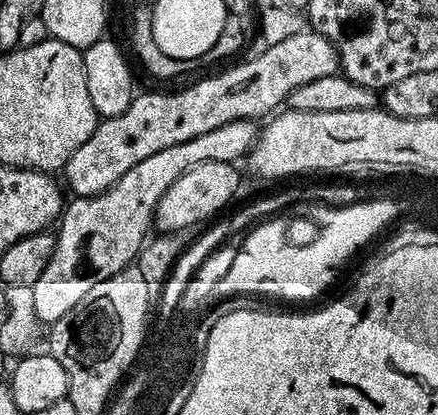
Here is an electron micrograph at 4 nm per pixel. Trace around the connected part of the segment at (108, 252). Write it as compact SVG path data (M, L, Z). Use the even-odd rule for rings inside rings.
M252 118L235 120L215 128L215 132L203 132L195 140L163 148L147 160L139 160L131 172L127 172L112 186L94 197L74 197L62 209L54 237L54 246L46 268L32 286L34 308L40 321L52 324L75 308L80 300L91 292L95 283L107 280L115 272L125 269L138 257L143 243L150 237L155 222L157 205L162 196L191 168L201 162L232 162L244 159L257 143L259 126Z

